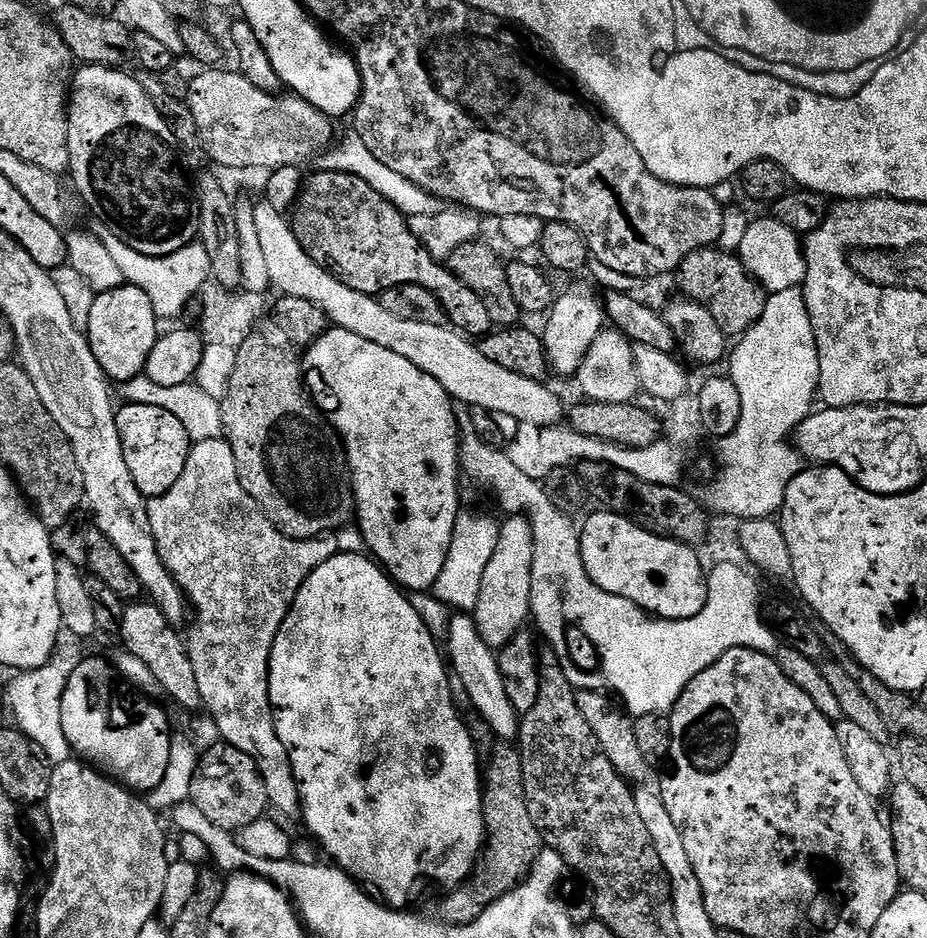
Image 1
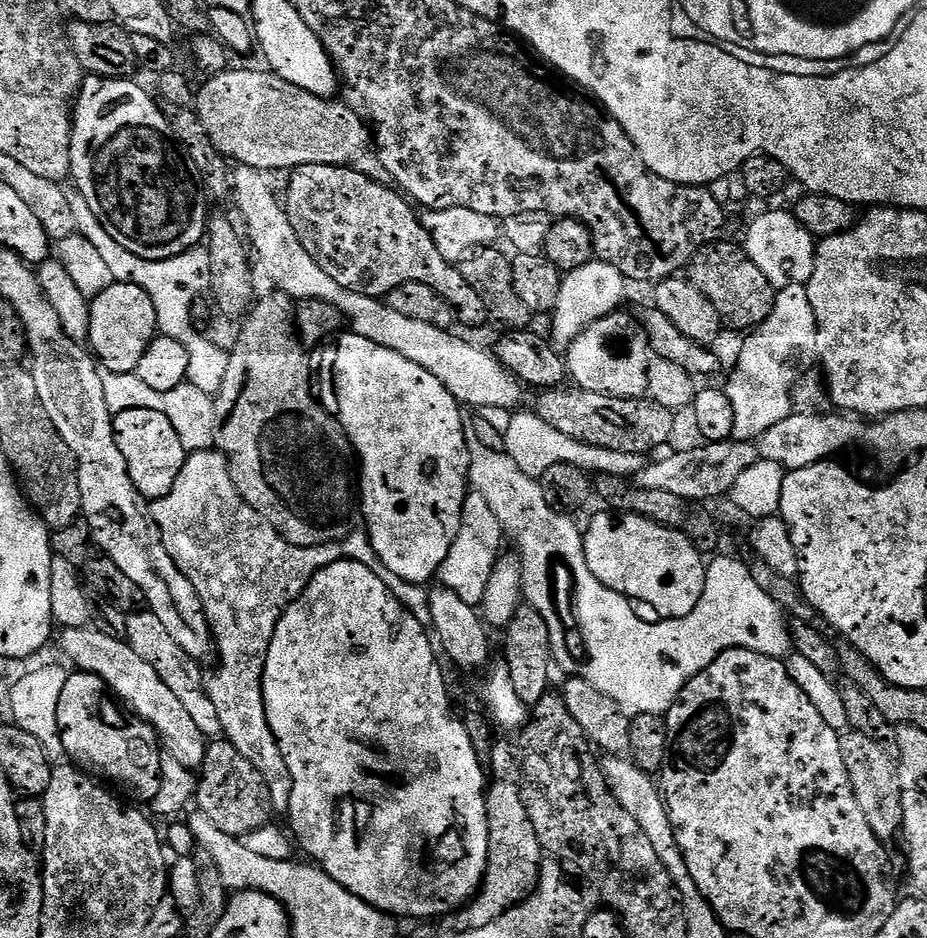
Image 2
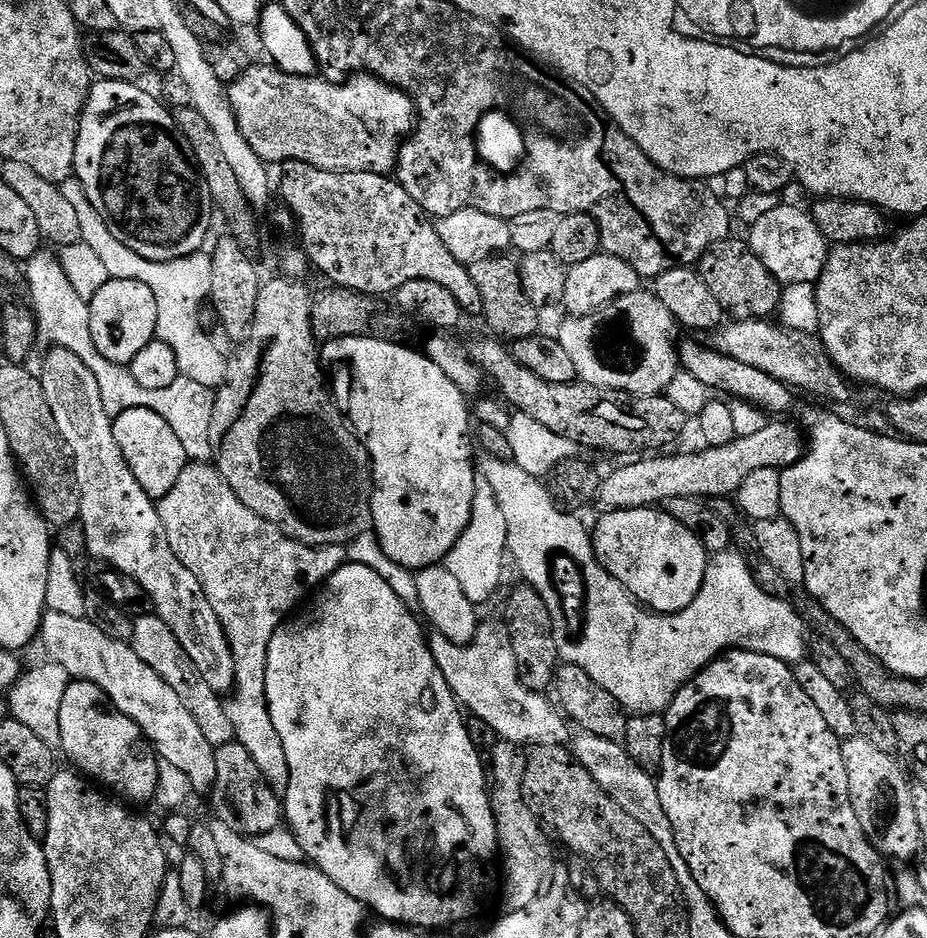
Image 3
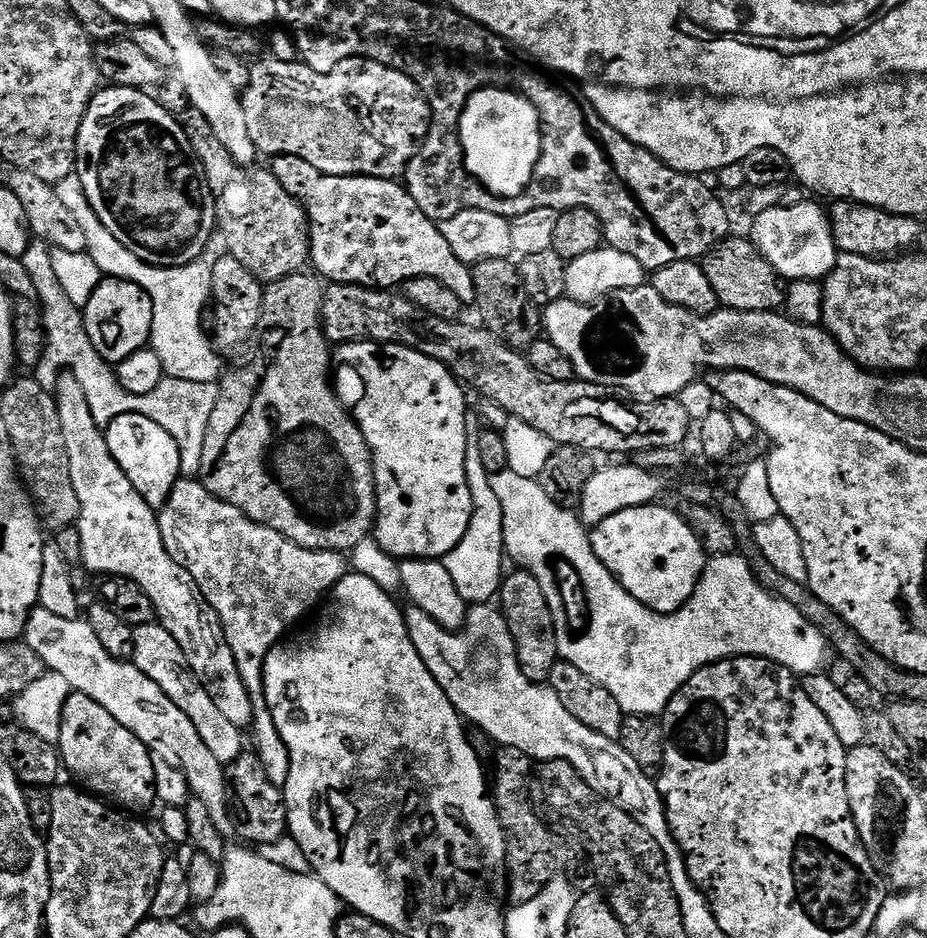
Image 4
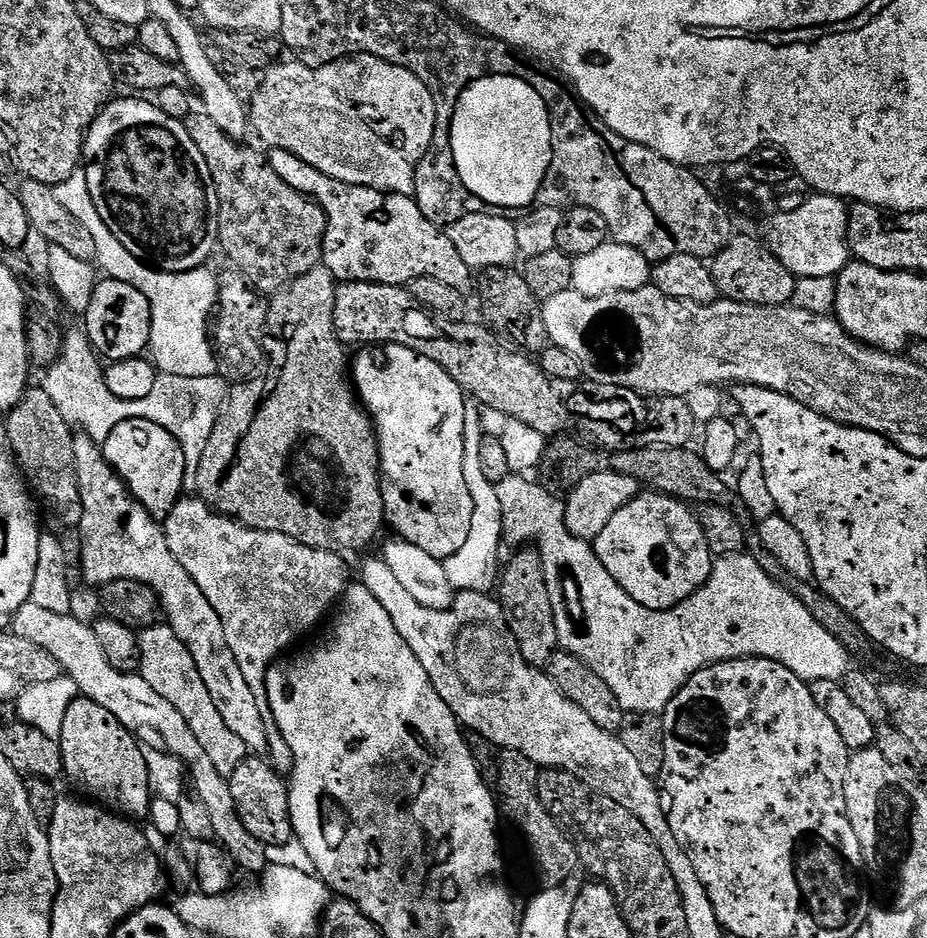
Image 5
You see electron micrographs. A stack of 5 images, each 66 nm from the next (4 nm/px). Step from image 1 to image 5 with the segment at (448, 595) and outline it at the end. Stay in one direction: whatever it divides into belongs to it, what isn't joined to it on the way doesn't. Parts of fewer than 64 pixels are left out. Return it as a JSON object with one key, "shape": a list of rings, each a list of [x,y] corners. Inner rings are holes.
{"shape":[[[474,399],[465,401],[465,429],[463,431],[463,464],[462,472],[469,487],[470,498],[473,499],[474,513],[471,518],[470,533],[468,533],[465,545],[444,560],[444,569],[450,584],[455,591],[489,593],[496,585],[500,573],[500,544],[503,539],[502,504],[498,499],[497,490],[486,474],[483,473],[479,462],[479,447],[483,440],[479,404]]]}

